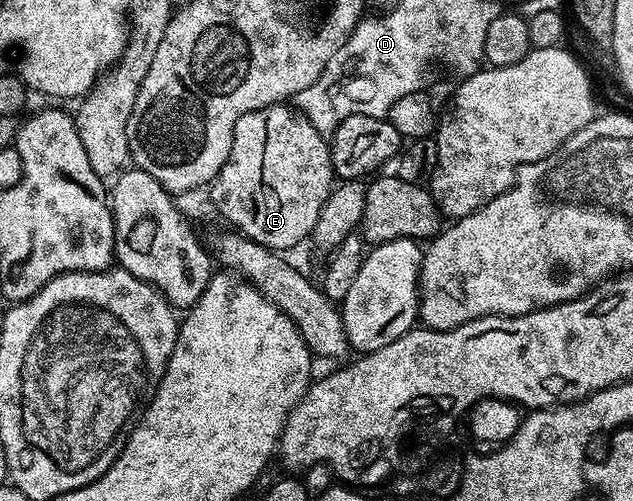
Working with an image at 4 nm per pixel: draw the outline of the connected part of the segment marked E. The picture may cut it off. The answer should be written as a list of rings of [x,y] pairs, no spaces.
[[[286,102],[274,103],[253,113],[245,113],[245,117],[237,121],[233,129],[232,151],[210,184],[211,203],[214,210],[216,207],[235,226],[232,228],[238,234],[265,245],[271,251],[287,253],[290,247],[310,236],[336,179],[331,167],[331,148],[325,136],[294,106]]]

